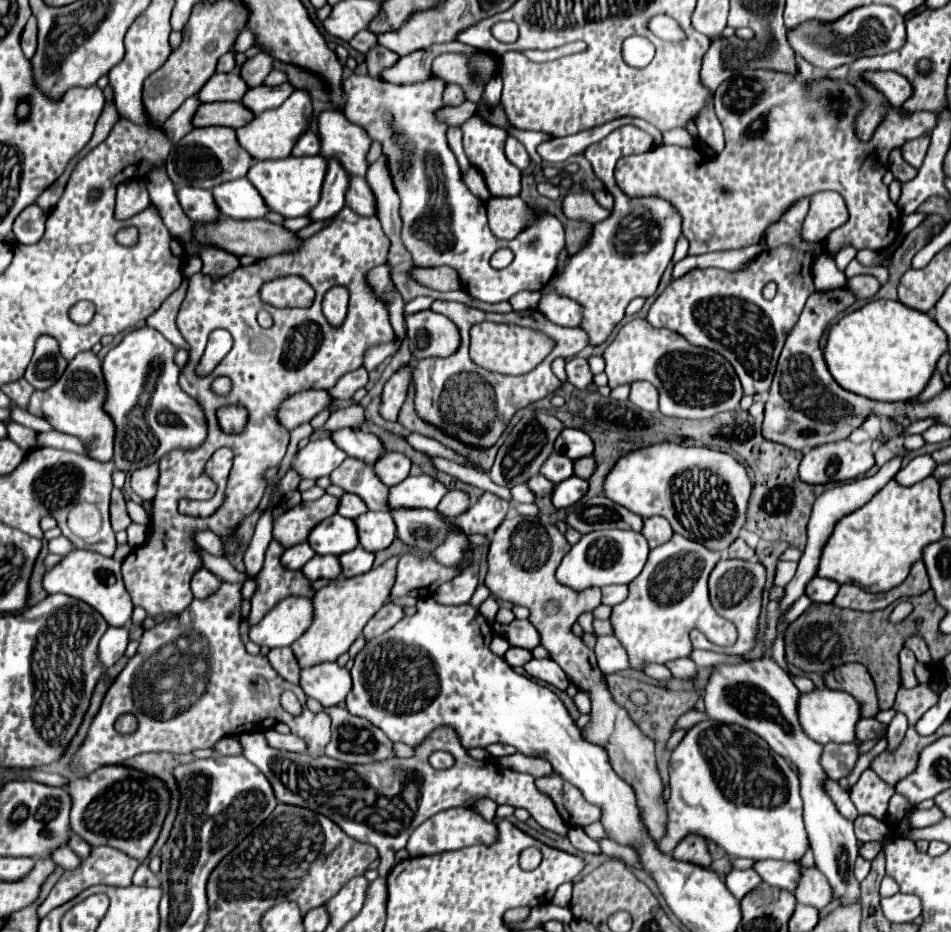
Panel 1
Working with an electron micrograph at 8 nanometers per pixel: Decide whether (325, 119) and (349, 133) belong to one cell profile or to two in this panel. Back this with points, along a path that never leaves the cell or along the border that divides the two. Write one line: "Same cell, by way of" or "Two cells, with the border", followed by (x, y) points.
Same cell, by way of (335, 129)

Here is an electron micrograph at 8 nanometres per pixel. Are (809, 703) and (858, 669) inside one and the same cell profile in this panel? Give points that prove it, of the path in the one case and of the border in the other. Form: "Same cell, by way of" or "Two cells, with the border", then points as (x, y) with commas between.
Two cells, with the border (825, 687), (847, 692), (856, 700), (859, 700), (863, 717)

